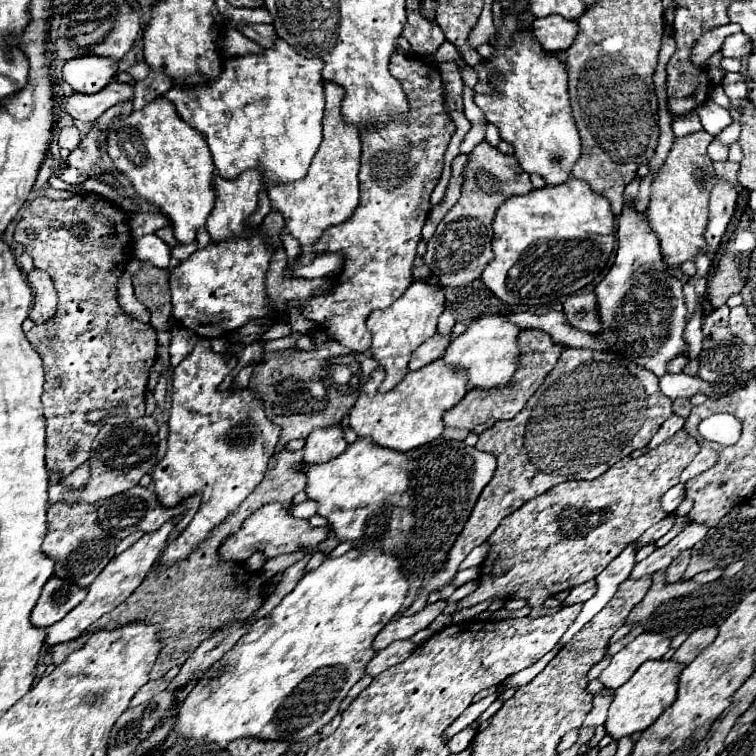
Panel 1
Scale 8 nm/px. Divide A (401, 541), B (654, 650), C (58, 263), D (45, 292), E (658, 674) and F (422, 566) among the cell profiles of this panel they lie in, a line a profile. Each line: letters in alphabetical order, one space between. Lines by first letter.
A F
B
C
D
E

